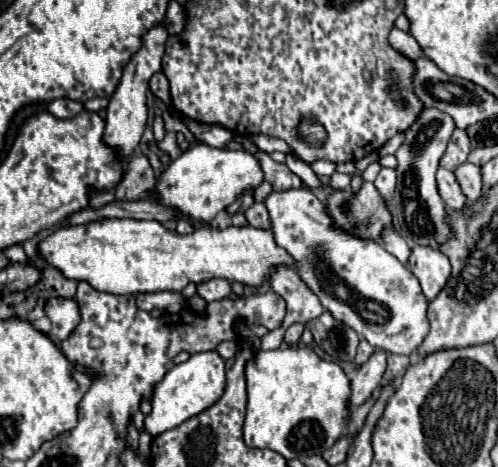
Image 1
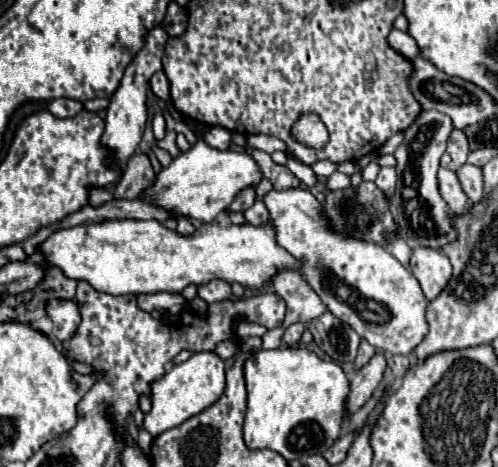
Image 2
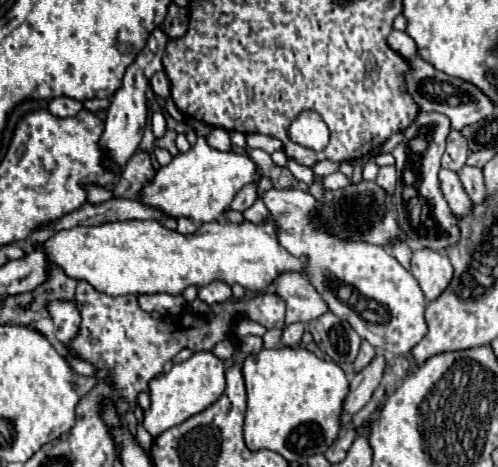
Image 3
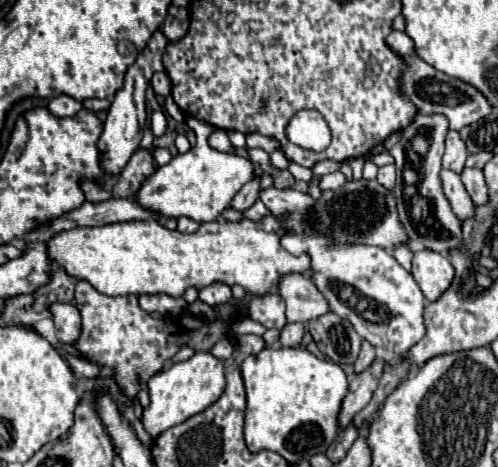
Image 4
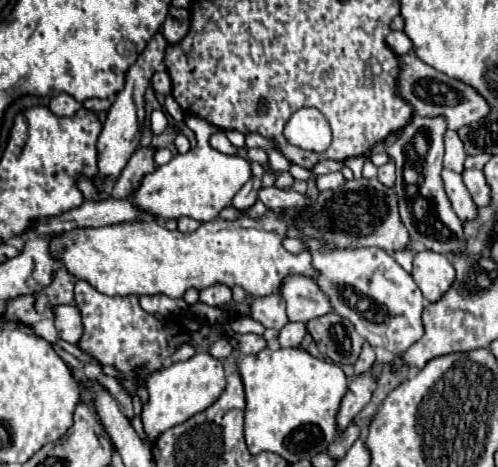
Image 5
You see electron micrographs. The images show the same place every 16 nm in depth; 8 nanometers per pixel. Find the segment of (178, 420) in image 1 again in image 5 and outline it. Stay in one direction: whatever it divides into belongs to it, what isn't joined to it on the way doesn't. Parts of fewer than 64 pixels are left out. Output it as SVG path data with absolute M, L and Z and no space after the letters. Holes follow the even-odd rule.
M196 352L186 362L176 362L168 368L154 372L146 382L150 400L142 410L142 424L144 424L146 434L150 436L150 442L154 442L168 428L186 422L190 416L202 412L210 404L214 404L218 400L218 396L222 394L224 386L226 386L224 366L220 360L216 360L208 352Z

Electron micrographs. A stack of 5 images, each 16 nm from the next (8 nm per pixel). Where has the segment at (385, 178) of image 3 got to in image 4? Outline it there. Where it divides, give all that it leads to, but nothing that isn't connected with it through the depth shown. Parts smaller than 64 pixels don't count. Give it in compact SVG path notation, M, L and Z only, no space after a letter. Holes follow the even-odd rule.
M388 164L384 168L378 170L378 184L384 186L386 190L394 190L394 182L396 182L396 170L394 170L394 164Z

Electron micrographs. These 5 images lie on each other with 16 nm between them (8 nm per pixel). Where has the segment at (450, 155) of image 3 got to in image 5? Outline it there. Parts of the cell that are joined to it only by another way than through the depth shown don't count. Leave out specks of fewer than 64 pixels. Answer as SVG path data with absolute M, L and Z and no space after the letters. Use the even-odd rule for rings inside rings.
M454 130L446 132L446 154L444 154L444 168L450 168L454 172L462 172L464 170L464 160L466 160L466 152L464 152L464 142L460 140L460 136Z

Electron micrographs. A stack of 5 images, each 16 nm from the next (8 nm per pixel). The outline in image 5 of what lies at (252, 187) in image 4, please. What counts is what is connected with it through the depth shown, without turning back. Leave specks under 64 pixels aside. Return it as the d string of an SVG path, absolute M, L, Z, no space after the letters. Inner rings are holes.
M252 162L252 168L254 168L254 178L248 184L244 184L244 188L232 200L232 206L236 210L246 210L246 208L250 208L258 200L258 190L260 190L260 180L262 180L264 170L256 162Z

